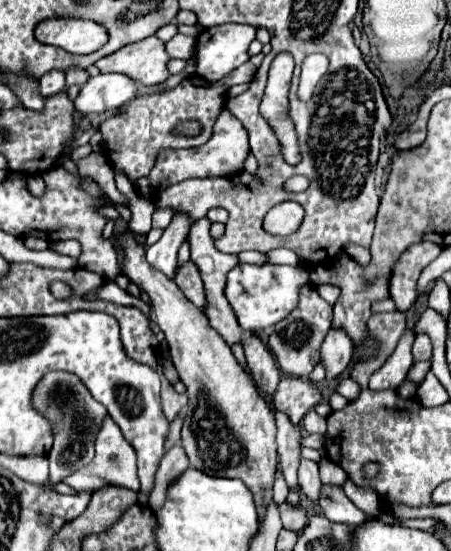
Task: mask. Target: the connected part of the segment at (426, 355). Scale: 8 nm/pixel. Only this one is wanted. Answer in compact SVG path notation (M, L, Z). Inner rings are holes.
M416 335L412 345L412 357L414 361L424 361L432 357L432 343L428 335Z

